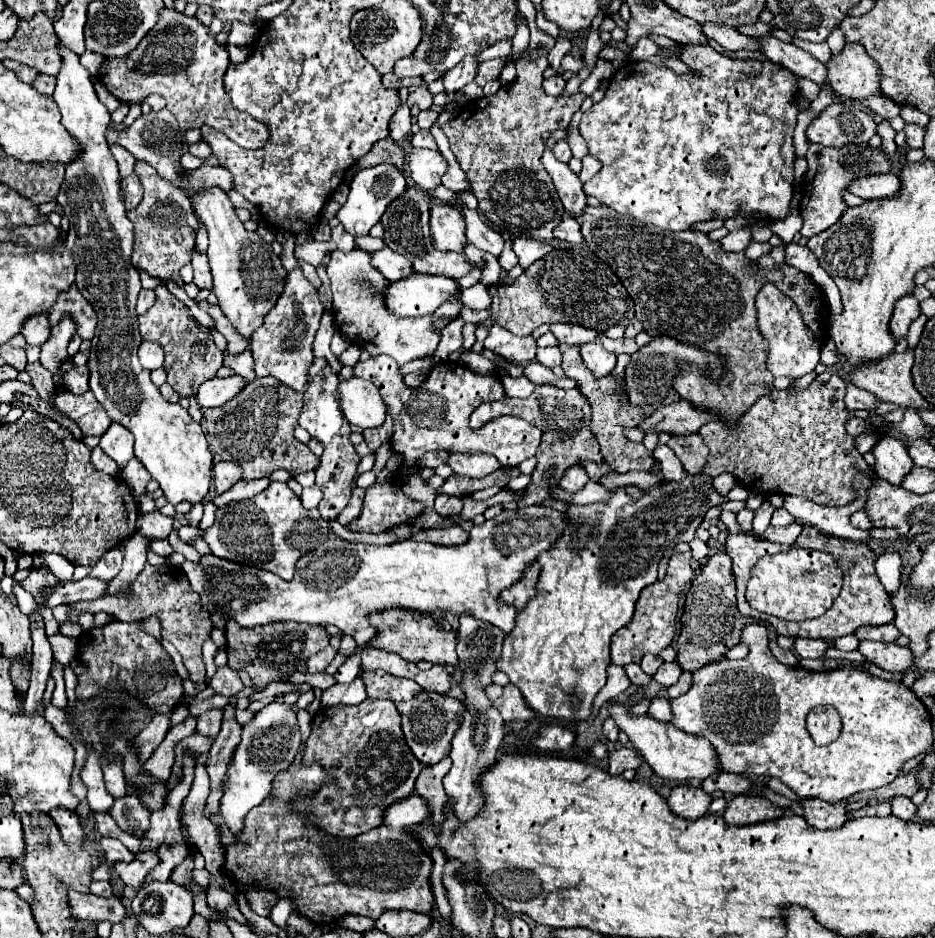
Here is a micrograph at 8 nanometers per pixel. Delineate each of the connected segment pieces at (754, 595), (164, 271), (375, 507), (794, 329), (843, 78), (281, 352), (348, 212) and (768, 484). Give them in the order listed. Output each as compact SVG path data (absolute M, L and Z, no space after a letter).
M792 548L788 552L770 554L758 560L758 564L752 568L752 578L746 588L746 600L754 610L782 618L782 620L808 620L808 618L822 616L836 600L840 588L842 588L842 570L828 552Z
M136 162L134 172L142 182L144 198L138 204L138 208L126 214L134 224L132 264L154 278L174 280L178 286L182 286L182 278L178 272L184 264L190 262L190 256L196 246L196 232L200 228L200 222L194 214L194 208L190 208L190 200L186 200L182 192L174 192L174 188L170 188L170 184L166 184L154 172L154 168L150 168L150 164Z
M396 482L372 484L366 490L362 514L346 528L352 532L386 532L398 524L410 524L424 512L424 504L408 498Z
M766 284L758 296L756 296L756 322L758 332L768 342L768 358L766 368L778 378L778 376L804 376L816 368L820 362L820 348L822 344L812 340L812 336L806 332L806 324L800 322L798 306L792 304L792 300L782 294L774 284Z
M846 42L840 54L830 56L826 68L834 92L844 98L866 98L870 94L880 94L878 64L874 64L862 44Z
M300 266L288 272L288 282L278 304L270 310L264 324L252 334L252 356L254 356L254 374L256 378L272 376L282 384L294 390L306 390L308 380L306 372L314 360L312 342L320 326L324 306L318 300L318 290L304 278Z
M380 164L370 170L362 170L352 180L348 202L338 210L336 218L342 222L342 226L348 234L364 236L370 232L370 228L374 224L380 222L380 216L386 210L386 206L390 204L390 200L394 200L394 196L400 196L404 192L404 188L406 188L406 178L392 164Z
M826 370L804 390L774 388L734 426L704 424L700 434L710 448L704 474L734 474L738 484L754 494L800 494L816 504L844 506L848 498L854 500L854 474L870 470L844 428L854 416L844 406L844 394L846 382L834 370Z

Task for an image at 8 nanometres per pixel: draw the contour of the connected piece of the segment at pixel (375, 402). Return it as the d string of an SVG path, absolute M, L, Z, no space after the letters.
M352 376L350 380L340 382L338 394L340 406L344 408L344 416L350 424L356 424L364 430L380 428L384 424L386 404L374 384Z

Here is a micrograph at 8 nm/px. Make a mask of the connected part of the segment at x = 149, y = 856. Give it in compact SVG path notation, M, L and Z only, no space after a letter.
M142 852L138 854L130 864L124 864L124 862L118 862L114 866L116 874L120 876L120 880L128 886L142 886L146 882L146 876L152 872L152 868L160 862L158 854L156 852Z

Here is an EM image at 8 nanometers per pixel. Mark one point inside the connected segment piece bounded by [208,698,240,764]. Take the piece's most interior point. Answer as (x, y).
(228, 736)

